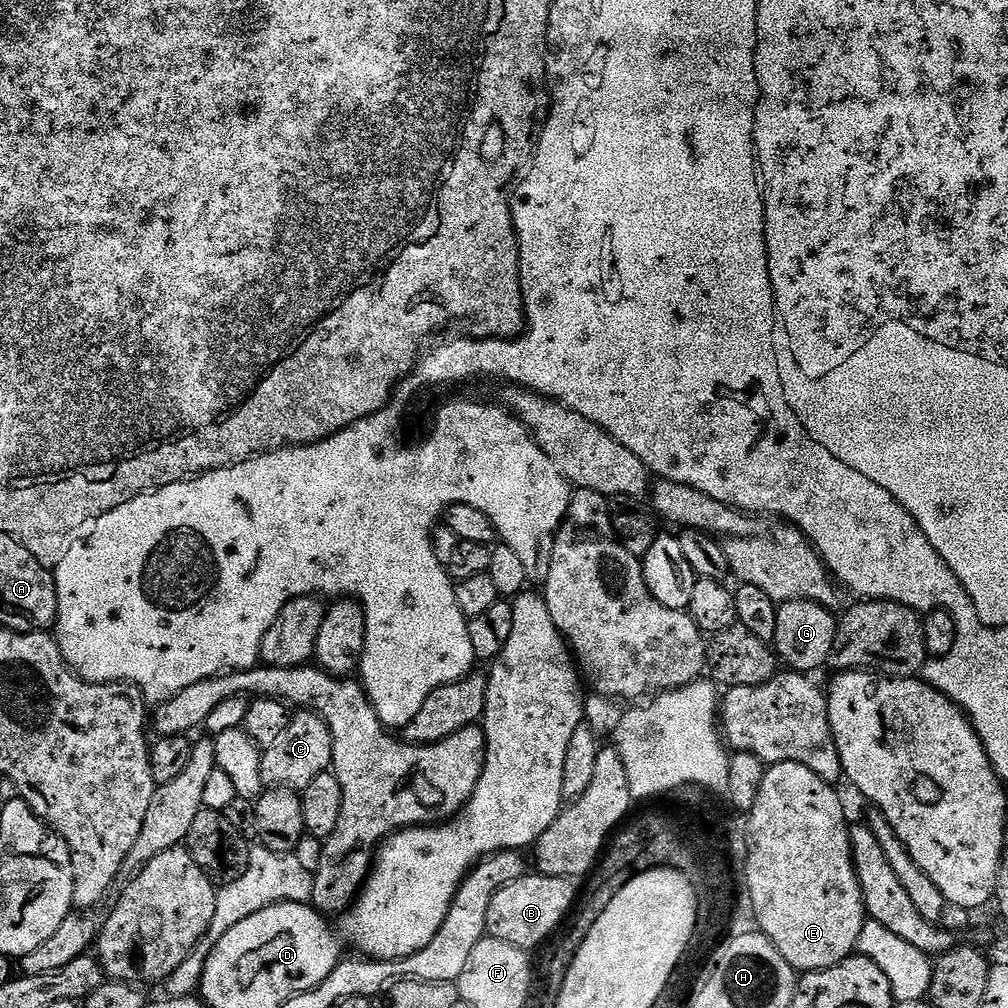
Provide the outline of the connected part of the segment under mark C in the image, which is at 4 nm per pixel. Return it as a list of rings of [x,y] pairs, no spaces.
[[[300,710],[292,716],[290,726],[274,742],[274,746],[263,749],[262,782],[268,788],[291,788],[303,790],[318,778],[318,774],[329,771],[332,767],[332,735],[327,722],[311,710]]]

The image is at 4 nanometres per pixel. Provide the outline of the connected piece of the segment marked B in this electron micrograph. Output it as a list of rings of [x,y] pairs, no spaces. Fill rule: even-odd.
[[[525,874],[514,882],[502,886],[490,898],[490,910],[486,914],[487,935],[493,940],[501,940],[515,948],[533,950],[560,923],[576,900],[576,888],[567,876],[542,876]]]

